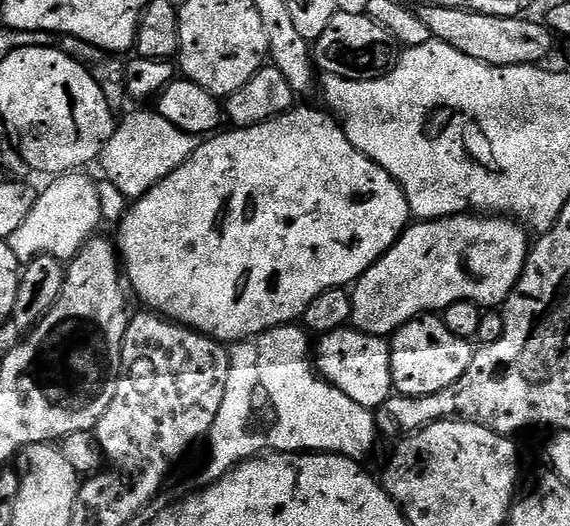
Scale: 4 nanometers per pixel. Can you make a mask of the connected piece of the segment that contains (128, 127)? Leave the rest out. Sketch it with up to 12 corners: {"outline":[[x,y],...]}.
{"outline":[[155,110],[112,128],[98,160],[135,201],[196,151]]}

